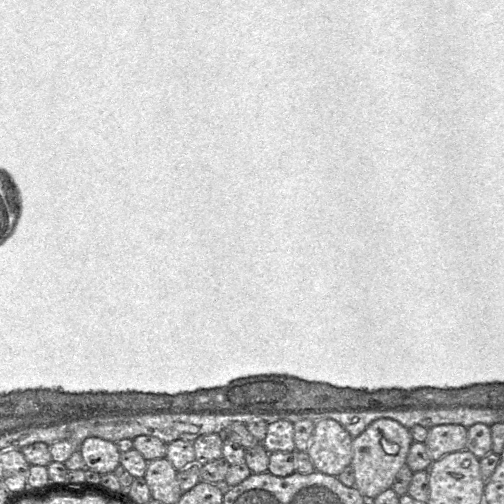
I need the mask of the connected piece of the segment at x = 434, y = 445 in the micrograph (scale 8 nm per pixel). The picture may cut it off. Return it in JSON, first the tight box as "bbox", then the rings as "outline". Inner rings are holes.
{"bbox":[423,424,467,461],"outline":[[[445,424],[428,430],[423,442],[432,461],[466,449],[467,428],[462,425]]]}

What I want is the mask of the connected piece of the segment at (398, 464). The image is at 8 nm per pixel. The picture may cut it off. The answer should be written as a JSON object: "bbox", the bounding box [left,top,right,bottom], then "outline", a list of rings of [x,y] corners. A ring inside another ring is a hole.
{"bbox":[350,419,412,500],"outline":[[[378,419],[353,438],[350,465],[355,476],[354,487],[364,500],[372,500],[392,487],[396,474],[406,464],[412,442],[409,429],[392,419]]]}

